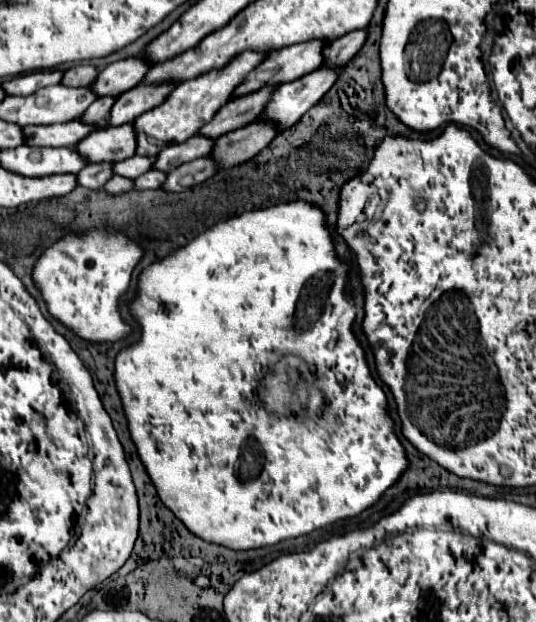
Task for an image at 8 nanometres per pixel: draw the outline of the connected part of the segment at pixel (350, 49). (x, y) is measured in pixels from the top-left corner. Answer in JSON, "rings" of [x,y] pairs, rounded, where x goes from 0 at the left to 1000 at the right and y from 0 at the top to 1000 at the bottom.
{"rings":[[[659,48],[655,55],[644,55],[640,61],[629,61],[625,68],[618,68],[603,80],[606,103],[610,106],[647,103],[677,77],[677,61],[685,61],[685,55],[677,55],[677,48]]]}

